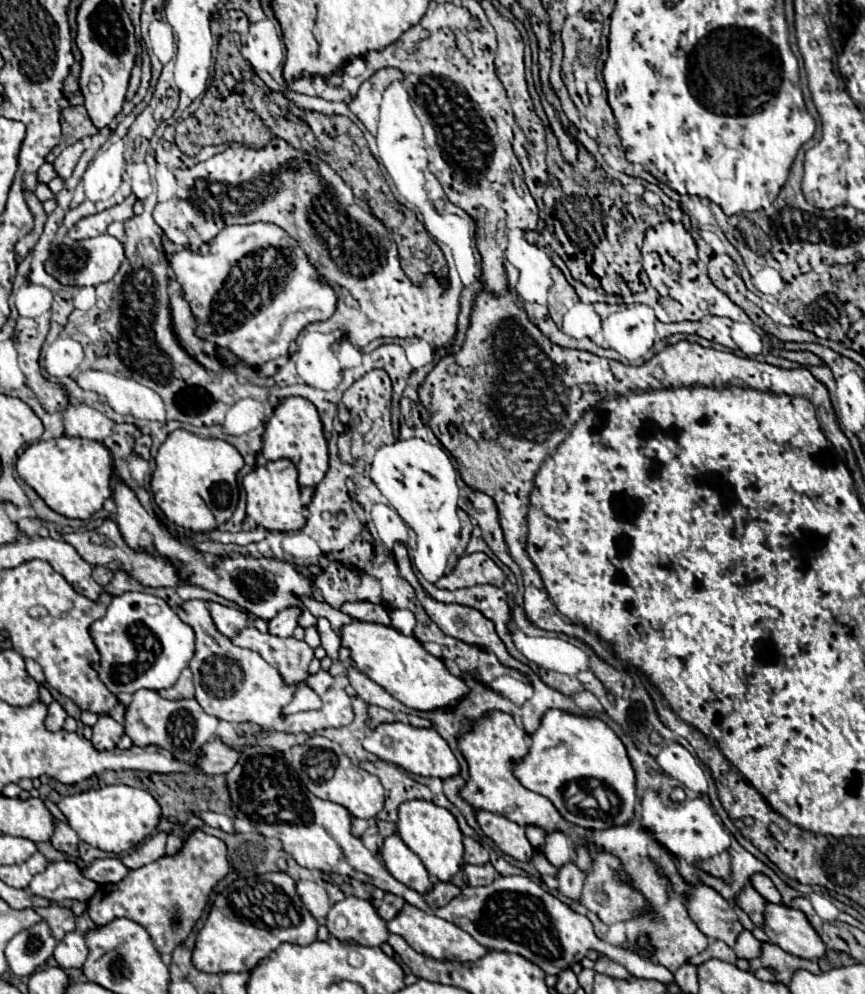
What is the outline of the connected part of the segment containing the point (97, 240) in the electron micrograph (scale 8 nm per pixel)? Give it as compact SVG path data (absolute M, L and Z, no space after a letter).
M104 233L104 235L98 235L98 237L74 241L72 245L62 243L60 249L54 251L50 255L50 259L46 261L46 271L54 279L58 279L62 285L80 285L80 287L82 285L92 285L92 287L96 287L100 283L110 281L118 273L122 261L124 261L122 243L116 237Z

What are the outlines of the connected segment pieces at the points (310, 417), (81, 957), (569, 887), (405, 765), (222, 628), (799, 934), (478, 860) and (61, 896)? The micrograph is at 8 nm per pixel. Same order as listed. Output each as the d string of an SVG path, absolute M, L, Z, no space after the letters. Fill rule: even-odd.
M286 397L282 399L266 423L266 431L262 435L262 453L266 459L276 461L288 457L298 467L298 483L300 487L318 485L328 471L328 445L322 435L322 421L318 417L316 407L302 397Z
M78 931L66 933L66 937L58 941L54 949L54 959L62 969L70 969L70 967L80 969L86 957L88 957L88 949L84 945L84 935Z
M564 863L558 869L558 891L562 891L570 899L580 899L582 885L584 885L584 873L574 863Z
M394 721L394 723L380 723L374 731L370 731L366 735L366 739L362 741L364 749L374 753L378 759L394 763L402 769L406 769L408 773L414 775L424 775L424 777L440 777L440 779L448 779L460 773L460 765L452 753L452 749L448 747L448 743L440 737L440 733L432 727L424 729L424 727L412 727L406 721Z
M210 603L208 607L210 607L210 615L212 615L218 631L224 633L230 639L248 625L248 615L242 609L224 607L224 605L218 605L218 603Z
M766 903L762 929L772 943L790 955L812 961L826 955L826 945L822 945L822 939L806 921L806 915L798 909L786 907L782 903Z
M464 837L464 863L482 865L488 861L488 851L474 839Z
M56 861L48 863L44 873L38 873L30 887L34 895L50 899L50 901L90 901L98 883L86 879L80 867L72 861Z

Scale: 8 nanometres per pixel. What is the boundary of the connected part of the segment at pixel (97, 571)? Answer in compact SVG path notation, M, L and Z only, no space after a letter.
M96 565L96 567L92 569L92 577L94 577L94 581L96 581L98 585L106 587L106 585L112 581L114 571L112 571L112 569L108 569L108 567L100 567L100 565Z

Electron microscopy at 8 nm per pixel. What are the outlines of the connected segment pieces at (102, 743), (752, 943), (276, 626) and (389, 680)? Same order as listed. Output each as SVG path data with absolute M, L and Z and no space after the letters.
M100 715L98 723L92 729L94 729L92 745L96 749L114 749L124 733L124 727L118 721L114 721L110 715Z
M746 929L738 935L732 949L734 949L734 953L738 957L744 957L748 961L756 961L760 957L760 941L754 939L754 935L750 931L746 931Z
M288 607L284 611L280 611L274 619L268 621L268 629L270 635L278 635L278 637L290 637L298 625L298 617L302 615L300 607Z
M354 621L344 625L340 631L342 645L350 649L350 659L360 673L366 673L374 683L384 687L392 697L402 701L406 707L430 711L446 705L454 705L462 693L466 693L466 685L462 677L452 675L442 659L430 655L414 637L406 637L394 627Z

